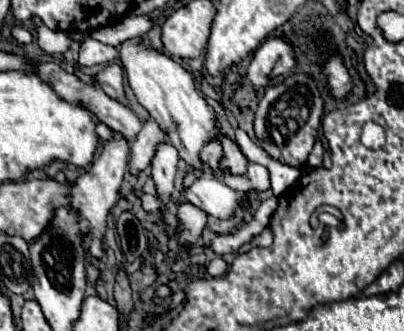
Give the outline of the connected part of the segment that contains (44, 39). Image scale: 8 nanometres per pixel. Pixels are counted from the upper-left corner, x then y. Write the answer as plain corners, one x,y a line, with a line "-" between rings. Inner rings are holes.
32,17
32,23
34,23
36,33
38,33
38,45
40,45
46,53
54,55
54,53
66,53
66,51
70,49
72,39
68,37
68,33
48,29
48,27
40,21
40,17

